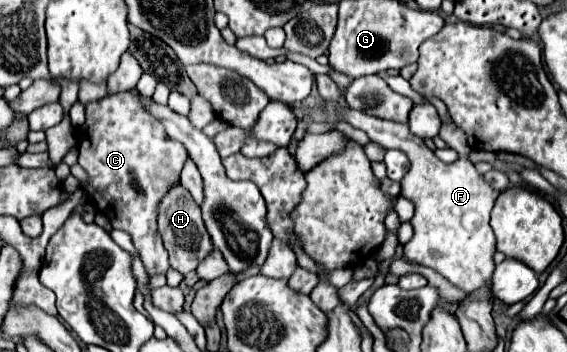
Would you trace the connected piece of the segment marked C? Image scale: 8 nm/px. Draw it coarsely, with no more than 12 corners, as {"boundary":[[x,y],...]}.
{"boundary":[[131,90],[89,102],[83,188],[131,236],[149,278],[171,266],[157,202],[187,150]]}

